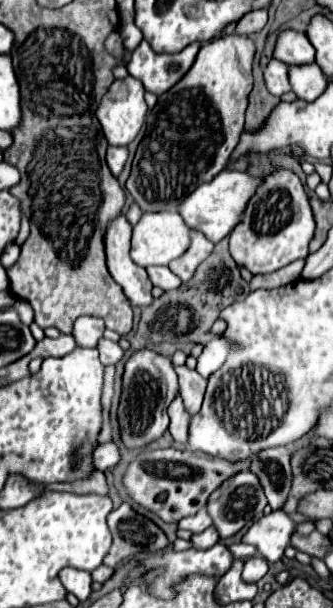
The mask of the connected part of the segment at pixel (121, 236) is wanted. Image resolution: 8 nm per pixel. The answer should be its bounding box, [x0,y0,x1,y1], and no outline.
[105,215,153,307]

